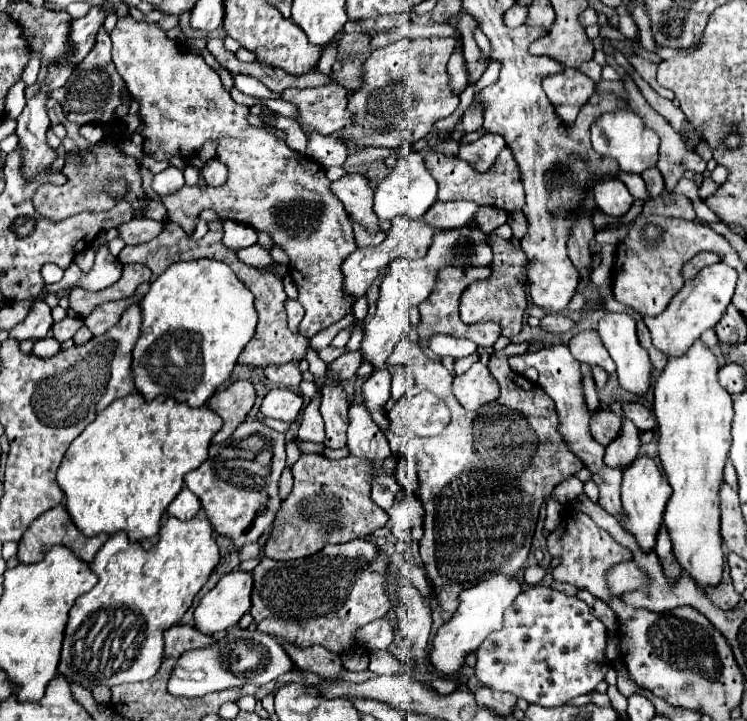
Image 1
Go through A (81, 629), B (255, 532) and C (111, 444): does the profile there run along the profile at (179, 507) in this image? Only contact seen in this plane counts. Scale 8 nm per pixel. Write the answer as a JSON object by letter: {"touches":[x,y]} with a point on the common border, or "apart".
{"A":{"touches":[184,519]},"B":{"touches":[196,497]},"C":{"touches":[173,499]}}

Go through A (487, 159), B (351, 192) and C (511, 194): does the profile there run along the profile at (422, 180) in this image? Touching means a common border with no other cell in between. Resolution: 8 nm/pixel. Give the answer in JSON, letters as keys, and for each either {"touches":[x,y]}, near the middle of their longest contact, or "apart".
{"A":"apart","B":{"touches":[372,205]},"C":{"touches":[434,179]}}

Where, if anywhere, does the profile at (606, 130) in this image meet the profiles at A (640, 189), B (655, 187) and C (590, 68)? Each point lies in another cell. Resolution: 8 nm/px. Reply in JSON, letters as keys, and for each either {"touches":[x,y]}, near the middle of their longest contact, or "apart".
{"A":{"touches":[629,172]},"B":{"touches":[648,168]},"C":"apart"}

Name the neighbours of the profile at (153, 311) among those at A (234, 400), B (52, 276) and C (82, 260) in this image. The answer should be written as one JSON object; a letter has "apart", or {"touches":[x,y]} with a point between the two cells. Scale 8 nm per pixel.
{"A":{"touches":[211,395]},"B":"apart","C":"apart"}

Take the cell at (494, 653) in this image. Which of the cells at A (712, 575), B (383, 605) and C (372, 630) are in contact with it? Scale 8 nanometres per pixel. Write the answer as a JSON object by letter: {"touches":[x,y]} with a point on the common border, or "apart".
{"A":"apart","B":"apart","C":"apart"}

